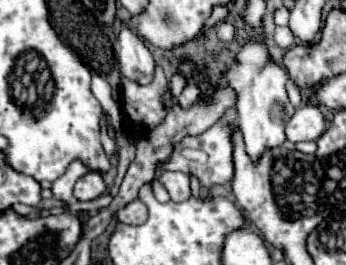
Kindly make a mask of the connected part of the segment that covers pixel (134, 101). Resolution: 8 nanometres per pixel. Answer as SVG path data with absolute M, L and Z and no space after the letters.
M155 65L153 81L149 85L133 83L131 79L121 79L123 89L123 115L125 119L135 119L135 131L149 131L165 119L163 93L169 89L169 81L159 65Z

